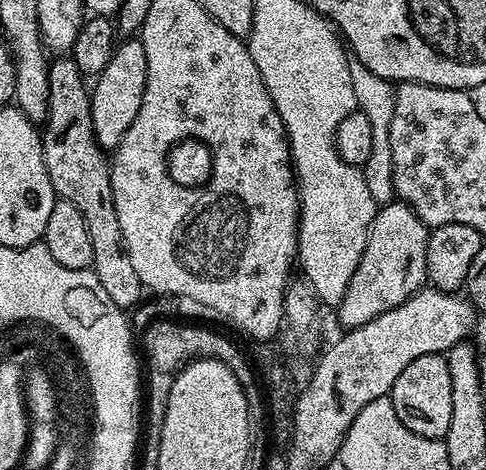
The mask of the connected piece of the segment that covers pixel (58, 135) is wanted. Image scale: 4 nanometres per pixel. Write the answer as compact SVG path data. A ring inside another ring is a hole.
M60 56L49 65L48 80L50 98L48 118L42 123L42 141L50 184L56 195L70 200L70 204L82 212L82 220L86 220L86 232L90 232L90 244L94 248L90 268L98 276L98 284L102 284L106 296L110 296L120 310L131 311L131 306L138 305L140 297L146 294L146 287L138 280L138 272L134 272L134 264L130 264L124 251L110 188L110 162L94 136L92 99L89 87L84 87L85 75L80 73L71 56Z

